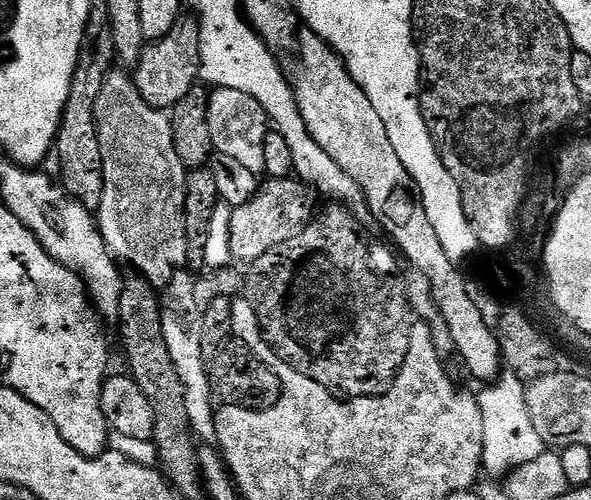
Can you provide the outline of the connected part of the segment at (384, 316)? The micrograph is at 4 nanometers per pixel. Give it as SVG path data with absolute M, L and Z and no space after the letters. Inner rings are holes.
M335 203L327 207L321 217L319 214L298 235L274 247L274 251L266 251L251 266L256 280L254 304L260 331L280 358L302 375L314 379L314 383L326 387L333 397L380 397L390 391L410 351L414 314L407 296L376 274L368 249L356 230L353 214Z

